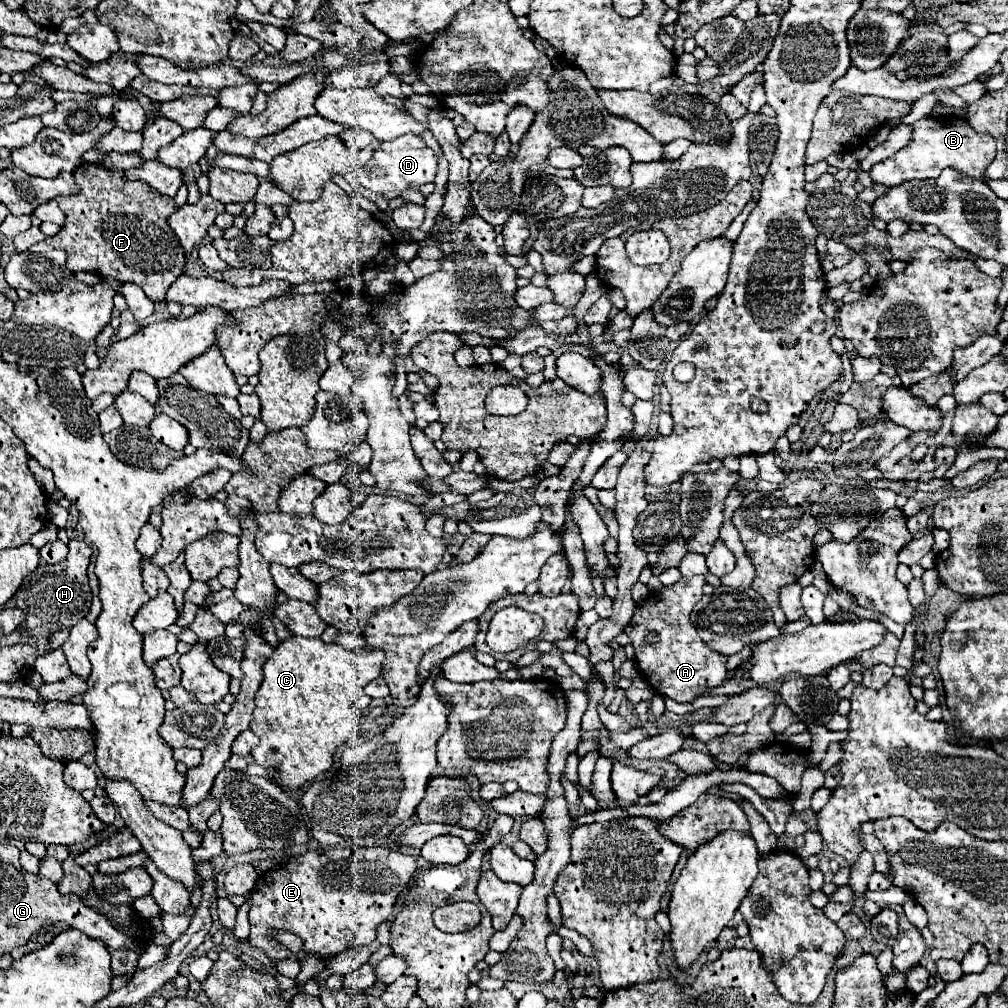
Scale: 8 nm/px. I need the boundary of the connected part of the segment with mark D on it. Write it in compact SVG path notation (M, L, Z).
M403 134L395 140L381 142L381 146L373 152L367 166L357 176L359 186L375 192L385 194L389 190L405 190L405 188L419 188L421 184L433 182L437 172L437 158L435 154L425 146L425 142L415 134Z

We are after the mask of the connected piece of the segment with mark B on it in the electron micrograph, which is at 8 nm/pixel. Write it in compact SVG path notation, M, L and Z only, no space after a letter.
M945 116L945 118L931 118L919 120L913 124L913 138L911 142L901 148L895 156L875 164L871 168L871 178L887 188L899 186L905 180L925 180L935 178L941 174L943 168L953 166L973 178L983 178L985 168L995 158L995 138L991 134L975 132L965 118L959 116Z

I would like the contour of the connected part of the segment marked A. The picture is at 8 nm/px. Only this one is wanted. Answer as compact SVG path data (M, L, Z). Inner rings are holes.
M693 576L691 580L681 578L671 586L663 586L651 592L643 602L635 604L631 624L625 628L625 634L635 646L635 662L647 680L647 684L661 696L667 696L675 702L691 702L707 688L719 686L727 678L727 656L711 650L697 634L695 626L689 620L689 614L703 596L705 576ZM647 632L657 632L657 644L645 644L643 636Z

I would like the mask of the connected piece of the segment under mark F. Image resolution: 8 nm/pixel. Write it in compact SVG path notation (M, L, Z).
M81 164L75 170L75 184L79 186L79 194L71 196L57 196L55 202L65 212L65 224L61 230L43 241L35 244L29 251L43 253L53 249L67 252L67 268L71 272L93 272L101 278L111 276L119 282L135 282L139 284L147 298L153 302L163 302L167 288L183 274L185 270L185 254L183 248L175 236L175 232L169 228L167 218L179 208L173 198L161 196L157 190L153 190L145 182L127 182L123 180L121 172L107 170L103 164Z

